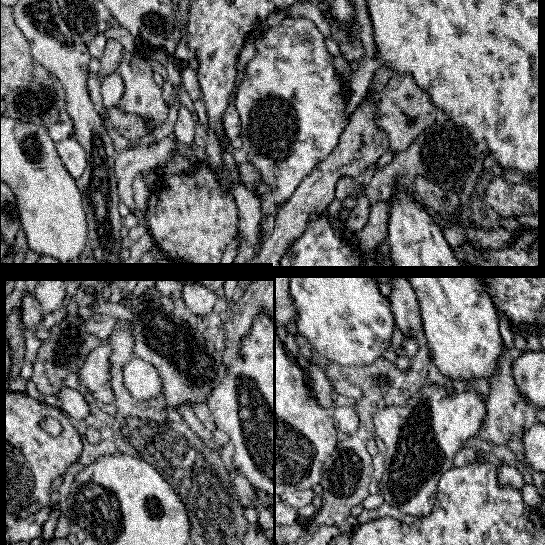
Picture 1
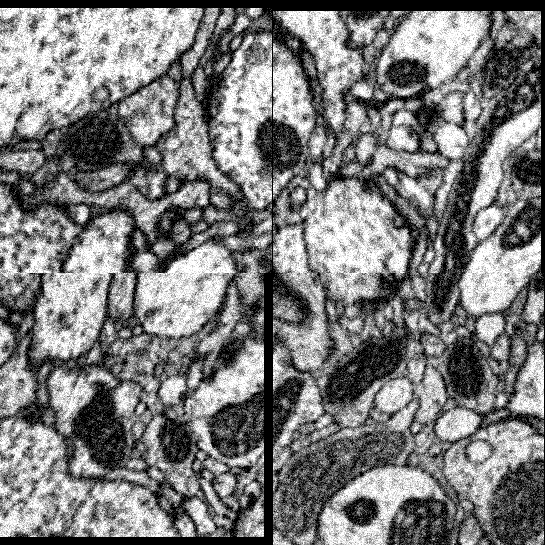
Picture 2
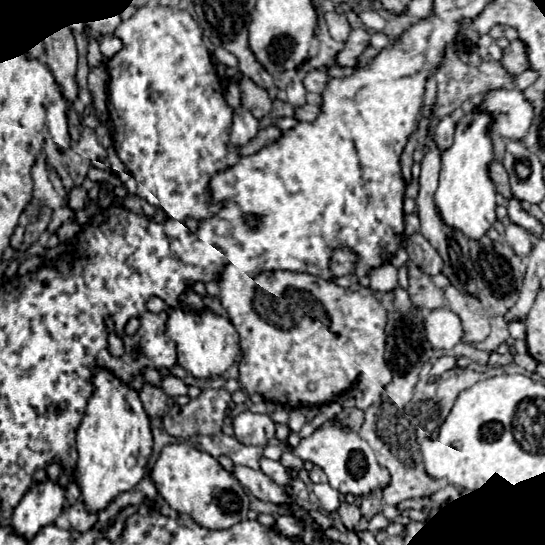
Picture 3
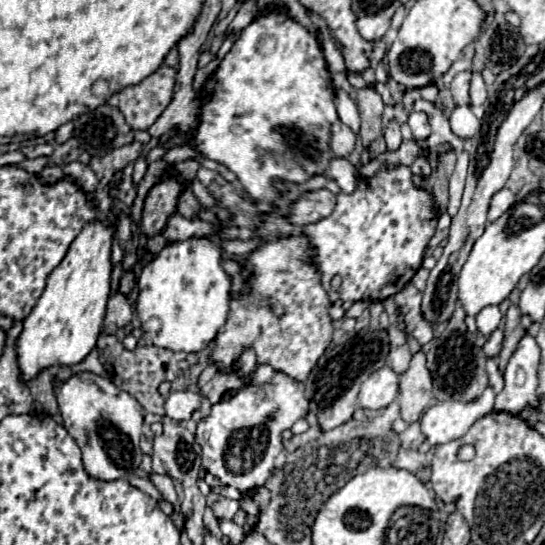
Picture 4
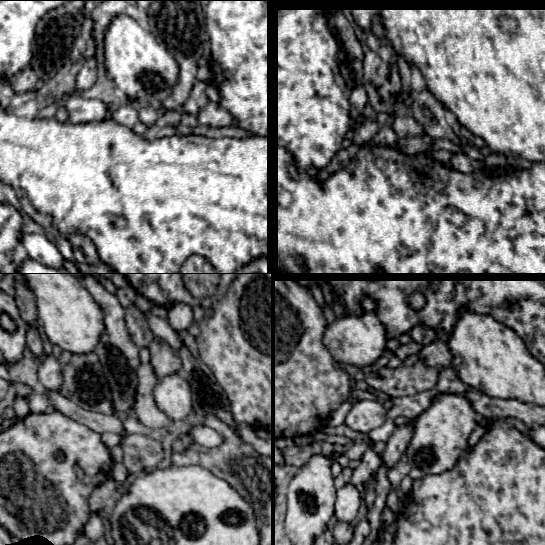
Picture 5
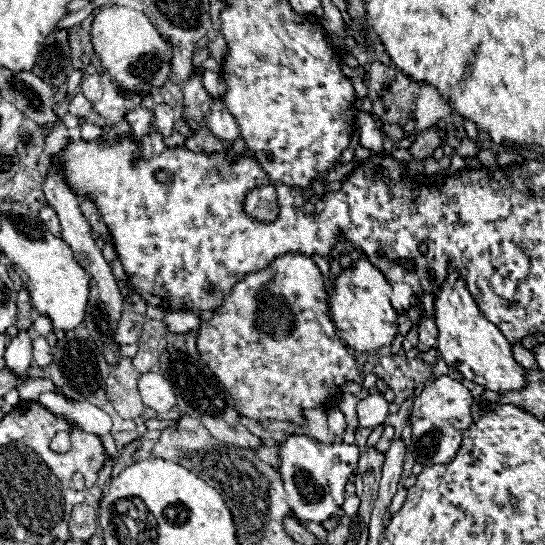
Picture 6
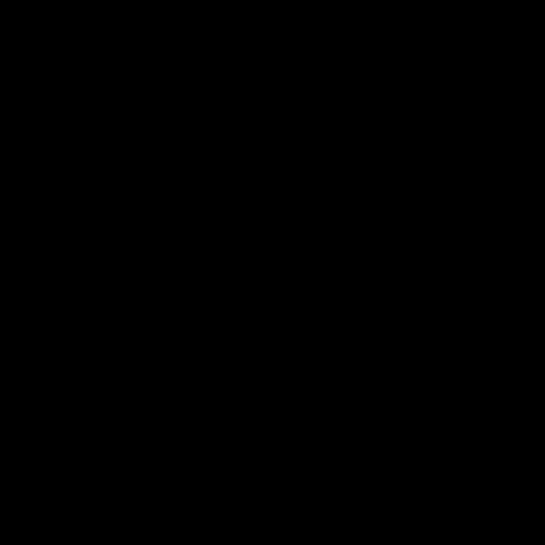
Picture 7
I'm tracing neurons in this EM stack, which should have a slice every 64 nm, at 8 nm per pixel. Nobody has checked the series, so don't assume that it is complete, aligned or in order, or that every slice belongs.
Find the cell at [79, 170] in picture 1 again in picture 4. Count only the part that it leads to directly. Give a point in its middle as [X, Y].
[498, 204]

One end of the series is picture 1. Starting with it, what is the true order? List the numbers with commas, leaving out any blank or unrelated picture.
1, 2, 4, 6, 3, 5

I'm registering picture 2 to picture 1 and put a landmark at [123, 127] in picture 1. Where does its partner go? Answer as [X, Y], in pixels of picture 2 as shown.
[434, 177]

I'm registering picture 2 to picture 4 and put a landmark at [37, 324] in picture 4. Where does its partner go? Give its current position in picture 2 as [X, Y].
[43, 326]

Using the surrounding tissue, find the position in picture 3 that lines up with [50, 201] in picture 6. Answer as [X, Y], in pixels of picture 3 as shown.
[437, 106]

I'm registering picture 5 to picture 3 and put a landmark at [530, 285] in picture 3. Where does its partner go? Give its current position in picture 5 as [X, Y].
[66, 408]

